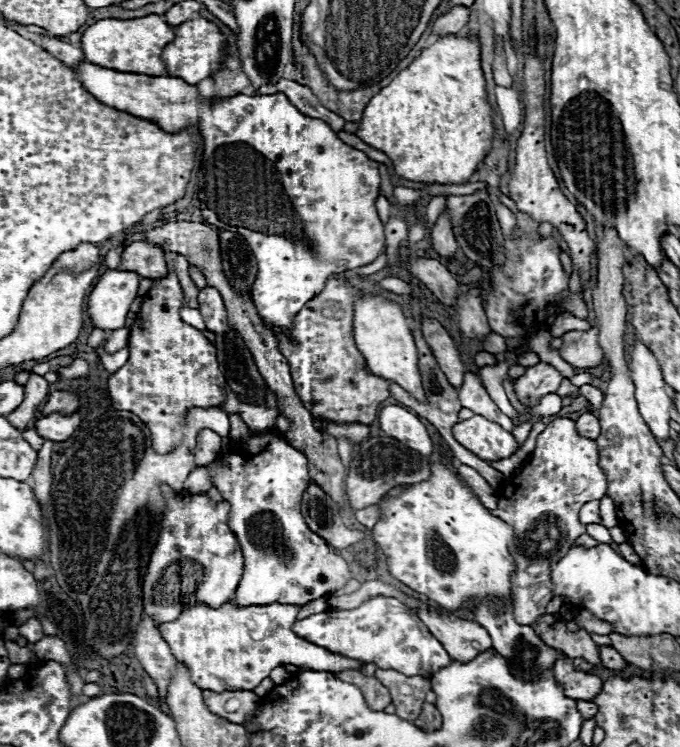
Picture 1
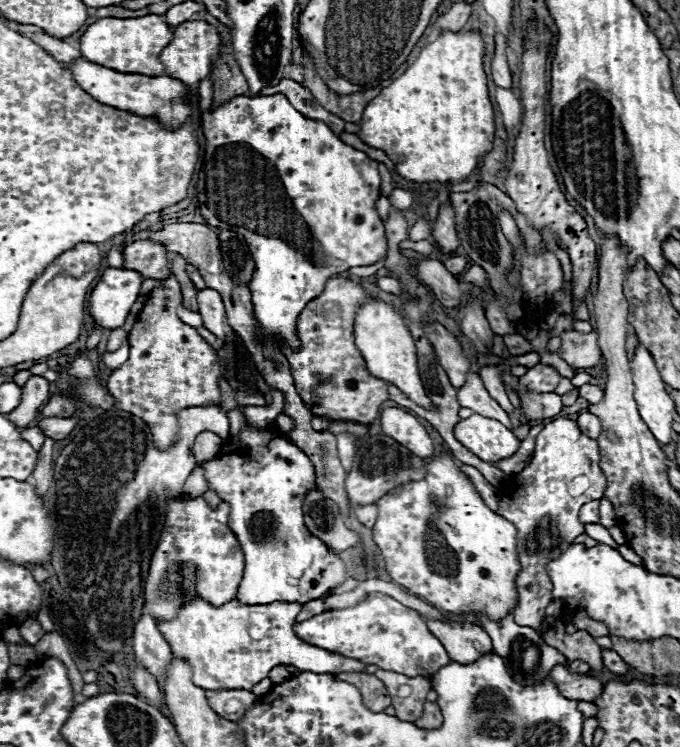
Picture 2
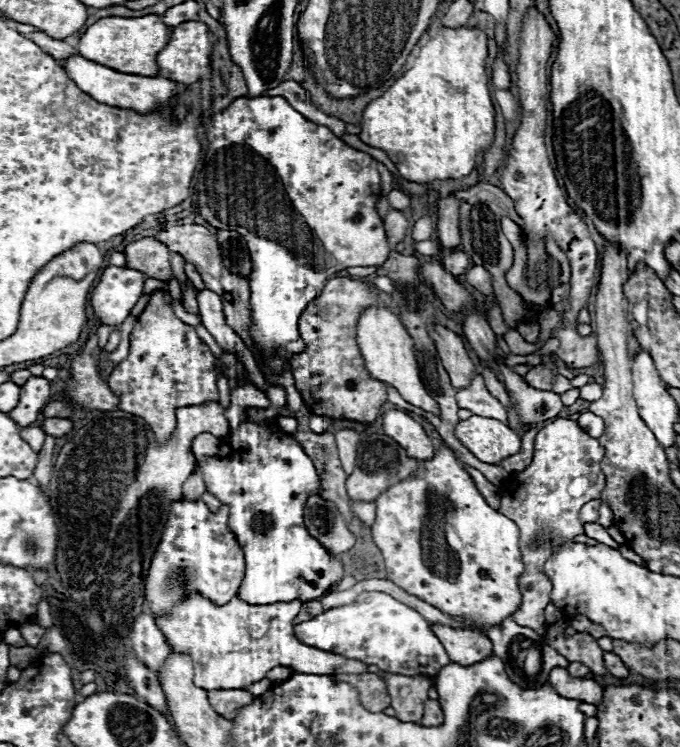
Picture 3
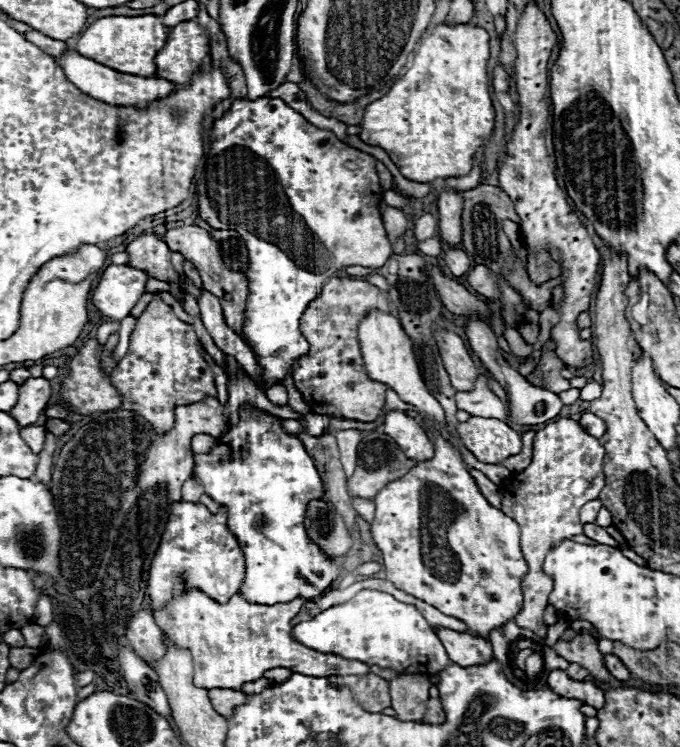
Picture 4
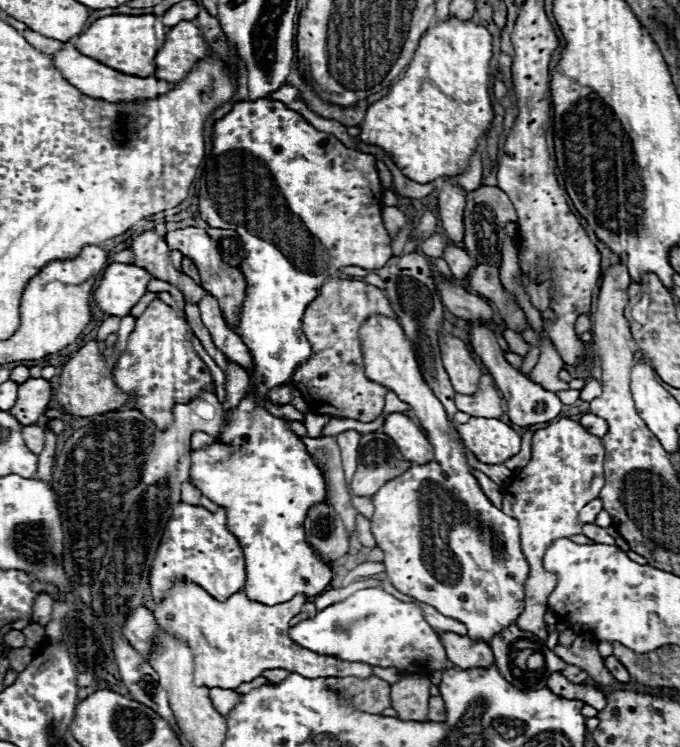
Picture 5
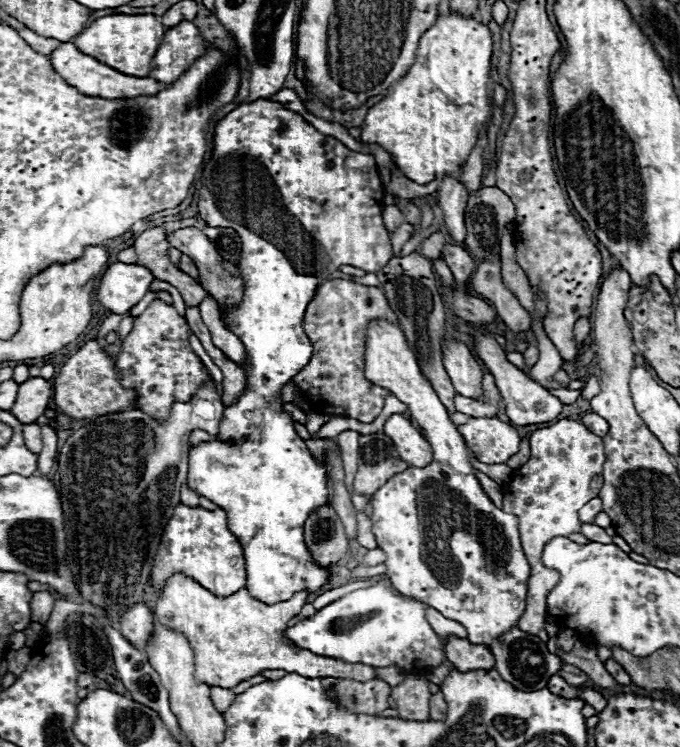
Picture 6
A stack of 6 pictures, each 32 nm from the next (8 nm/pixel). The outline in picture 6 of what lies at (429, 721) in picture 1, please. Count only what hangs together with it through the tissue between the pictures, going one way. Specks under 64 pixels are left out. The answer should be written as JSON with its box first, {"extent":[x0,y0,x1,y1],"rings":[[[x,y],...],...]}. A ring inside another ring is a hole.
{"extent":[430,692,446,722],"rings":[[[438,692],[430,698],[430,720],[442,722],[444,718],[446,718],[446,702],[444,702],[444,696]]]}

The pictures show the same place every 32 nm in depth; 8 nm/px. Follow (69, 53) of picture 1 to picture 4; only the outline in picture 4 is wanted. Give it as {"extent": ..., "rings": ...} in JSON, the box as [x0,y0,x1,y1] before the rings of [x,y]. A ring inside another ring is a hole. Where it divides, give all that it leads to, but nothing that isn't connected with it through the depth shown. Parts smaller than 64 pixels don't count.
{"extent":[24,30,68,58],"rings":[[[32,30],[32,32],[24,34],[24,36],[26,36],[28,40],[32,40],[40,50],[44,50],[46,54],[50,54],[50,56],[54,56],[54,58],[62,56],[62,54],[66,52],[66,48],[68,48],[66,42],[62,42],[62,40],[52,40],[52,38],[48,38],[48,36],[44,36],[42,32],[36,32],[36,30]]]}

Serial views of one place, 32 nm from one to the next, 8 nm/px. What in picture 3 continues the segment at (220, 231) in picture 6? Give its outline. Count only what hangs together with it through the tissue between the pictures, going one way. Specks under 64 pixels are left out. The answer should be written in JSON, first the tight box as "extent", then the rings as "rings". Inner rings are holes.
{"extent":[218,230,252,278],"rings":[[[220,230],[218,242],[220,242],[224,266],[232,274],[236,274],[240,278],[248,278],[252,272],[252,260],[250,260],[250,252],[248,252],[244,238],[232,230]]]}

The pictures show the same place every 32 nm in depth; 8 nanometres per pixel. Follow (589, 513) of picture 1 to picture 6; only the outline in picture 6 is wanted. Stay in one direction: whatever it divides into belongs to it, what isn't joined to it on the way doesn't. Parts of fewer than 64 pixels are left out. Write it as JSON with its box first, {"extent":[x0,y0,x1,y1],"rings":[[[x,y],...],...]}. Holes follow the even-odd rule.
{"extent":[580,500,602,522],"rings":[[[590,500],[588,504],[584,504],[584,508],[580,508],[580,522],[594,522],[596,514],[602,510],[602,500]]]}

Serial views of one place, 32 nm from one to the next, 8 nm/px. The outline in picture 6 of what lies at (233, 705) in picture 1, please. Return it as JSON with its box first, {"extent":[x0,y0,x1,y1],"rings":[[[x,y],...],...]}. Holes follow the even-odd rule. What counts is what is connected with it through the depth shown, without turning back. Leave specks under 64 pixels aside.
{"extent":[210,686,236,712],"rings":[[[212,686],[210,688],[210,698],[212,698],[212,702],[214,702],[218,712],[226,712],[232,706],[232,702],[236,700],[236,694],[232,690],[228,690],[228,688]]]}

